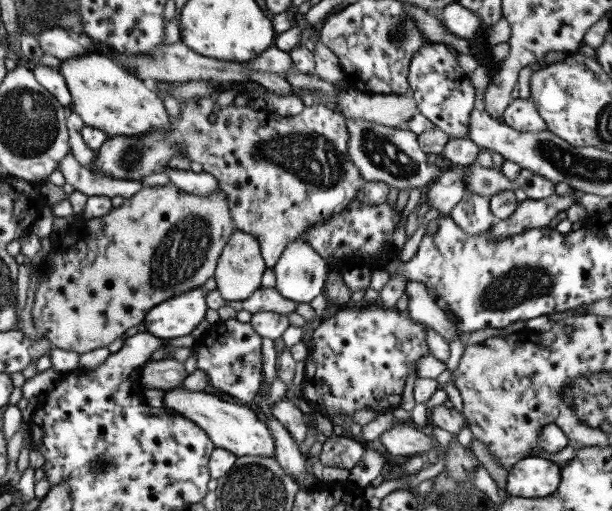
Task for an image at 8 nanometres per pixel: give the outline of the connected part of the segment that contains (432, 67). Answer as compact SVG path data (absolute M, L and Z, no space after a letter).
M441 43L426 44L413 55L409 67L409 92L416 101L418 112L448 135L448 138L468 137L467 125L472 110L479 101L479 90L472 85L467 72L460 67L458 54Z

